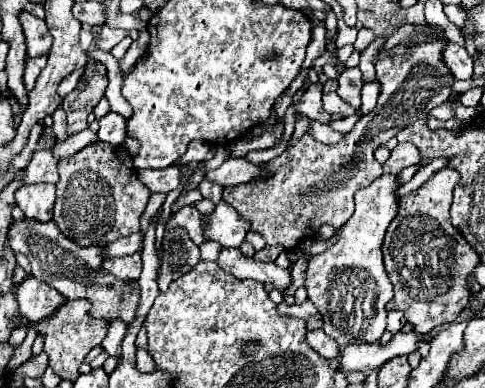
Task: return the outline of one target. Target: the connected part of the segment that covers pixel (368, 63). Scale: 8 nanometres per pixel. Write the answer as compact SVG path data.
M377 36L365 50L361 50L361 62L359 62L359 68L363 72L363 80L375 80L375 58L379 54L379 48L383 46L385 42L385 36Z

